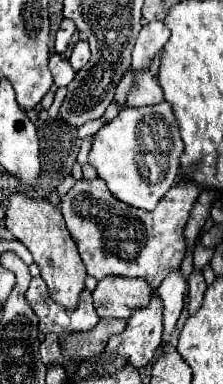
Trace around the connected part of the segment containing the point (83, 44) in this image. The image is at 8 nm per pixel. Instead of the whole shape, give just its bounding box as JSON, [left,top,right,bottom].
[71,41,91,71]

